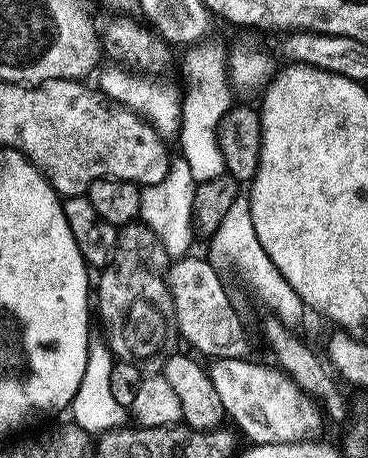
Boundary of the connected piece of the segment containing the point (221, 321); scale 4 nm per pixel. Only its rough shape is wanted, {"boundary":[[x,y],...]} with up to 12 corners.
{"boundary":[[184,256],[165,270],[174,325],[208,359],[247,358],[222,276]]}

